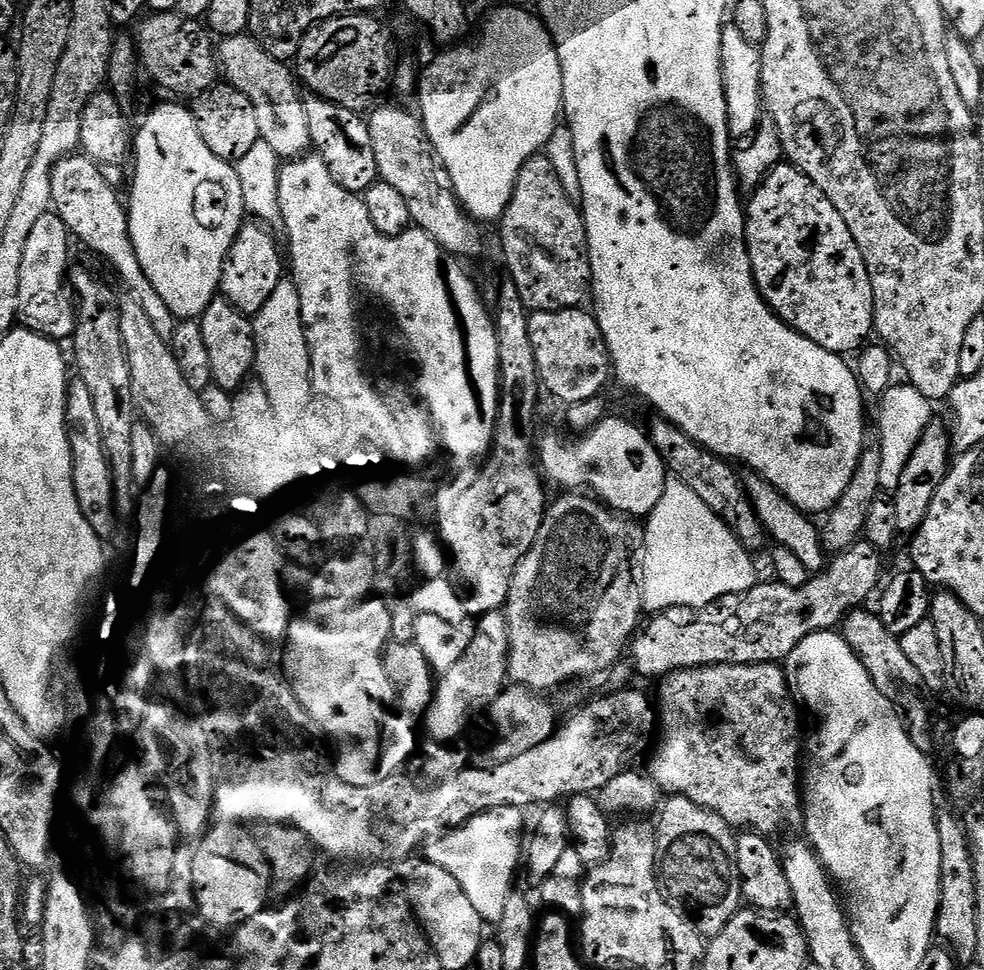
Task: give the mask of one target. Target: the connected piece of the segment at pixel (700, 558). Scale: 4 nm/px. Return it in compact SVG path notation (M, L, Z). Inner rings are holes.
M669 475L665 479L662 498L646 524L646 554L642 556L640 574L645 611L702 608L722 597L746 593L759 581L749 551L678 477Z

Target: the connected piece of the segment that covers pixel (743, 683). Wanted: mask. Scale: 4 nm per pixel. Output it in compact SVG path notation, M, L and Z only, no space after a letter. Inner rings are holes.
M779 663L775 664L711 664L705 668L683 668L681 672L674 672L663 681L664 696L668 699L670 707L676 711L676 729L665 738L660 744L660 749L652 756L652 770L650 776L655 780L665 793L685 796L703 808L709 808L711 812L717 812L730 825L743 826L745 829L761 834L772 834L775 828L783 826L787 820L801 819L802 816L802 792L796 789L796 780L779 772L775 764L780 764L784 756L792 760L796 756L796 747L800 744L800 716L796 713L797 701L794 699L793 689L786 675L785 669ZM772 748L784 748L784 756L775 752Z

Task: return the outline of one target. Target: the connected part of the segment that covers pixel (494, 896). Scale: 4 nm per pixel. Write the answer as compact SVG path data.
M518 808L482 813L444 839L427 845L427 863L442 866L454 874L470 902L474 902L474 910L478 910L485 925L500 925L506 906L513 899L512 879L516 876L516 867L522 864L520 835L524 832L524 816L525 813Z

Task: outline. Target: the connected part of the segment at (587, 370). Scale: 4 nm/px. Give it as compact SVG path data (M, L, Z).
M587 307L532 312L528 317L528 329L530 343L534 345L534 362L538 362L540 382L547 395L549 392L554 399L561 400L562 405L569 406L599 397L608 380L610 384L610 377L613 375L612 359L595 315Z

